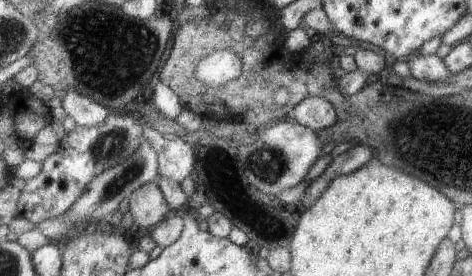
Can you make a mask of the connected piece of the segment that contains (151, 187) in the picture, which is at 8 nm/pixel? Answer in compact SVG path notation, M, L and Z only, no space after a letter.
M152 181L138 187L129 199L135 223L149 231L159 225L171 209L160 185Z

